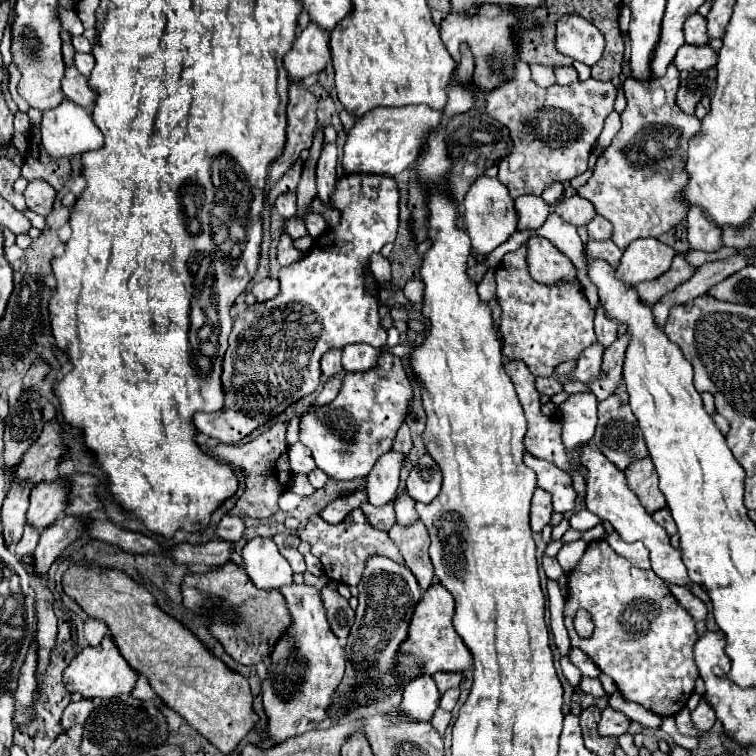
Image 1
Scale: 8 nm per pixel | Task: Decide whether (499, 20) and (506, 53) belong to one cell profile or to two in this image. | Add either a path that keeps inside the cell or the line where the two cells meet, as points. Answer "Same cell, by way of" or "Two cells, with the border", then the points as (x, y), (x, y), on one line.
Same cell, by way of (495, 37)

